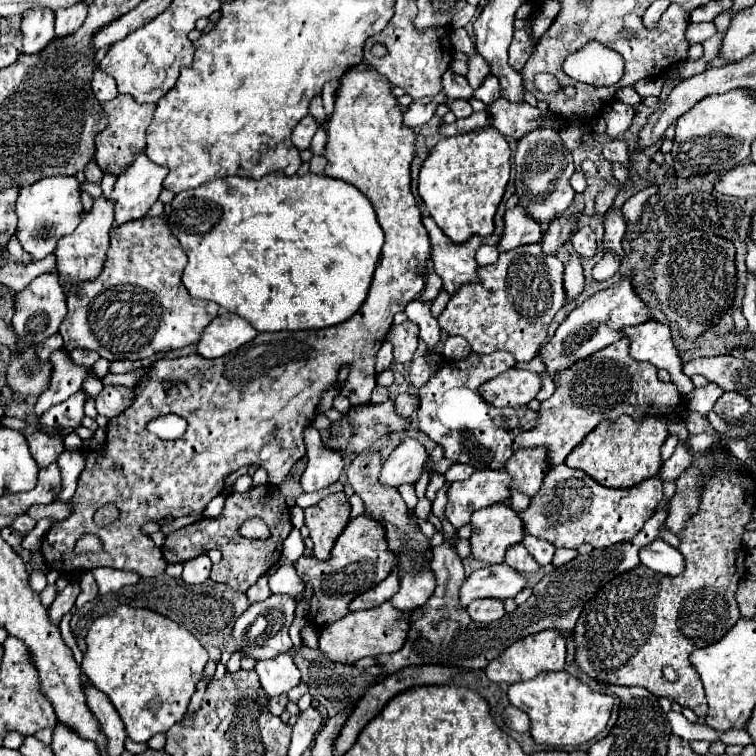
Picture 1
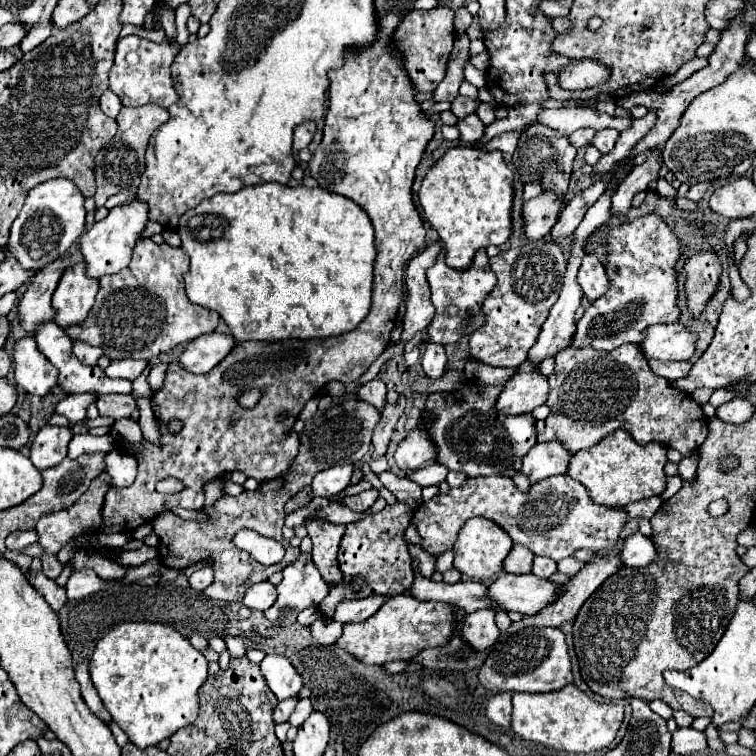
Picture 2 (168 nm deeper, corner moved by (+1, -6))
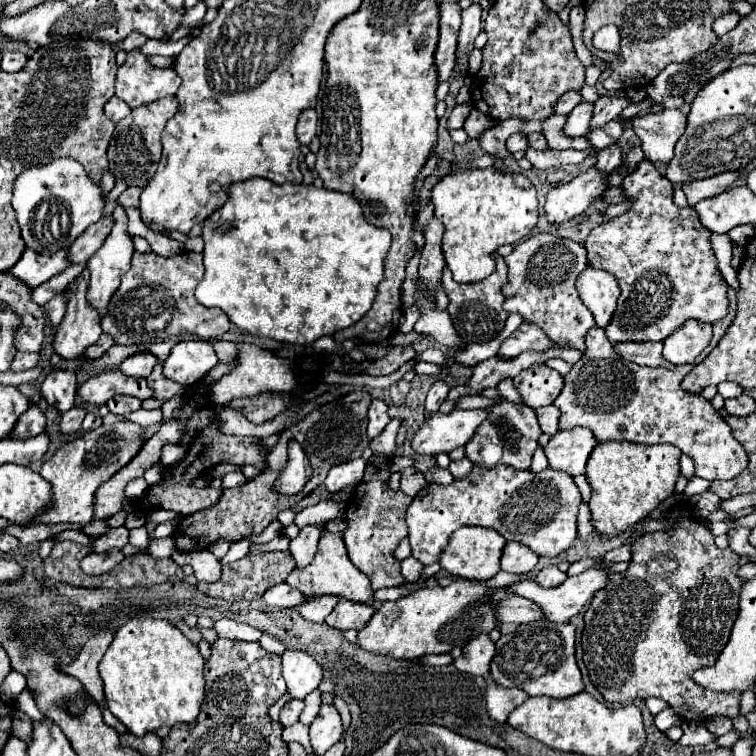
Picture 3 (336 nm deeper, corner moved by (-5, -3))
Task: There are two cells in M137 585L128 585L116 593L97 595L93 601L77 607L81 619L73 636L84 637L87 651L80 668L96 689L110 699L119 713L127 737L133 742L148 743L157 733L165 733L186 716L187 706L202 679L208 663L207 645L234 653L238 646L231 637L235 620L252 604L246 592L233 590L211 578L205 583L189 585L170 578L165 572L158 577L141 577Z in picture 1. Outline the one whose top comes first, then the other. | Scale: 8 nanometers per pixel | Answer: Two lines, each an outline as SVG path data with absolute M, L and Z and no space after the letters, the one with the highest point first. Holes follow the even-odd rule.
M165 572L158 577L141 577L137 585L128 585L116 593L107 593L107 595L97 595L93 601L84 603L77 607L81 619L77 621L76 628L72 631L73 636L82 636L85 638L88 628L95 618L104 615L118 605L130 605L135 607L144 607L168 617L171 621L186 627L203 645L213 645L220 651L230 651L234 653L238 646L231 637L235 620L252 604L247 600L246 592L233 590L232 587L225 586L224 583L217 583L211 578L205 583L189 585L182 579L170 578Z
M124 604L95 618L84 639L87 651L80 668L91 680L90 684L105 693L113 703L131 741L148 743L154 735L167 734L175 723L184 719L189 701L197 683L204 677L204 667L209 660L208 651L186 627L144 607Z

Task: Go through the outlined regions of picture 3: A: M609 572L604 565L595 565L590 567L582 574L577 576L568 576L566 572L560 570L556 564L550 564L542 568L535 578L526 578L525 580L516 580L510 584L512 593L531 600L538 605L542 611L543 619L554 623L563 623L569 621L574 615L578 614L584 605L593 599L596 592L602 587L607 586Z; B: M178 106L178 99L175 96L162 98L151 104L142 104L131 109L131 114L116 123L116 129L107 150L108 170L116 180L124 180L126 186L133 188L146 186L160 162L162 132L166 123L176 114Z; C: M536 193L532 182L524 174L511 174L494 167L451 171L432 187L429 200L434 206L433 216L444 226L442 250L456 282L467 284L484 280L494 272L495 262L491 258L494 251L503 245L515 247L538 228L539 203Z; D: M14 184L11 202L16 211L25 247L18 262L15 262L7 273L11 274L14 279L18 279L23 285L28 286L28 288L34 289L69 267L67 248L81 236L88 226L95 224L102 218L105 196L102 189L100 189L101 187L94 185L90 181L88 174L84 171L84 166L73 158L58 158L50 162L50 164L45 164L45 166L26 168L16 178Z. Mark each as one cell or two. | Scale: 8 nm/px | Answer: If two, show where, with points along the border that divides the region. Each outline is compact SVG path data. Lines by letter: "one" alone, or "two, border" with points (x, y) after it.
A: two, border (566, 576), (560, 583), (554, 586), (544, 586), (534, 579)
B: one
C: one
D: two, border (25, 247), (28, 246), (36, 252), (43, 254), (53, 253), (58, 249), (66, 249)

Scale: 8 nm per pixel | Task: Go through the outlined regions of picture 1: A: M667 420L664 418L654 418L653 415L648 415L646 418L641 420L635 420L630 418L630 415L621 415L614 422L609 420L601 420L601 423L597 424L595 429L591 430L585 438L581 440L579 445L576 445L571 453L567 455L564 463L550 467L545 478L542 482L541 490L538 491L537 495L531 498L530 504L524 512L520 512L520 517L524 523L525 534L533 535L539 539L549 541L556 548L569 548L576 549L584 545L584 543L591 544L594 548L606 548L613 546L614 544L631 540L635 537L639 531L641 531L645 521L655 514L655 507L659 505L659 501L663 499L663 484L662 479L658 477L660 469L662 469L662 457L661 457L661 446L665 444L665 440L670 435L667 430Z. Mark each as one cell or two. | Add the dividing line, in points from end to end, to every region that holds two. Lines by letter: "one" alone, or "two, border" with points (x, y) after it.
A: two, border (564, 463), (584, 470), (601, 484), (616, 488), (632, 486), (645, 478), (657, 476)

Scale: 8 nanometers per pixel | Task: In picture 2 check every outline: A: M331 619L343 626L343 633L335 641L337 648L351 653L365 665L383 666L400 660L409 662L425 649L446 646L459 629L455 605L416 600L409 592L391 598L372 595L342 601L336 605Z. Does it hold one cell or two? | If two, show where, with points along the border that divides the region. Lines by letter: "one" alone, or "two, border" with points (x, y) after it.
A: two, border (385, 598), (384, 602), (366, 620), (349, 622), (343, 626)

